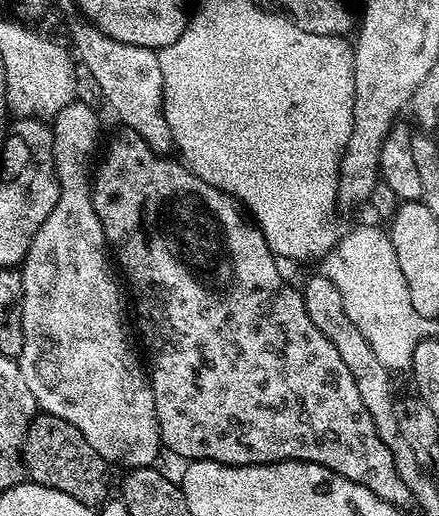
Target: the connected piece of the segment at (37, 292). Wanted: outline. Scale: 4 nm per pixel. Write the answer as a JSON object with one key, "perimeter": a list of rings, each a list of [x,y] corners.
{"perimeter":[[[75,99],[52,118],[52,155],[60,195],[56,207],[52,207],[52,215],[48,215],[40,231],[36,231],[36,239],[32,239],[32,247],[28,247],[26,260],[20,266],[23,333],[22,352],[16,360],[41,412],[66,420],[80,431],[106,464],[123,465],[123,470],[129,471],[153,466],[164,446],[148,369],[136,345],[134,350],[130,342],[130,333],[126,330],[128,309],[122,306],[124,289],[116,276],[104,229],[92,203],[92,170],[99,152],[98,140],[102,137],[102,121],[96,110],[94,105]]]}

